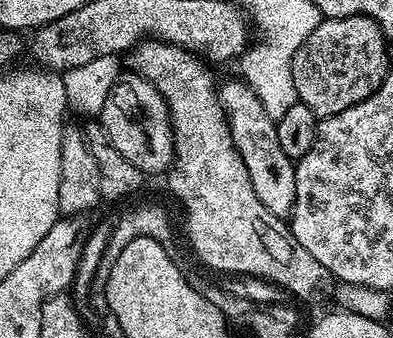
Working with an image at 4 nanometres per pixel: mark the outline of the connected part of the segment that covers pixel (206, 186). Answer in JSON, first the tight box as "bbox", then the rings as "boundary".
{"bbox":[127,38,327,299],"boundary":[[[151,38],[142,39],[136,47],[128,52],[127,58],[129,58],[128,70],[132,74],[141,75],[147,81],[151,81],[151,85],[155,85],[155,89],[159,89],[163,101],[167,101],[167,109],[169,110],[169,118],[173,129],[173,166],[169,168],[167,178],[169,178],[169,187],[173,190],[174,197],[185,206],[185,227],[189,230],[187,243],[188,246],[193,248],[194,255],[202,263],[212,267],[218,273],[232,273],[234,276],[253,276],[267,283],[272,283],[278,289],[286,287],[291,294],[298,295],[301,299],[315,294],[320,289],[321,282],[327,279],[327,272],[323,269],[323,265],[319,265],[319,261],[315,261],[315,257],[311,257],[311,253],[307,253],[307,249],[303,249],[303,245],[299,245],[299,241],[295,241],[295,237],[287,226],[286,220],[280,215],[271,213],[267,209],[267,205],[263,205],[263,201],[259,201],[255,189],[251,189],[251,177],[247,177],[247,165],[243,165],[243,161],[233,144],[231,129],[229,128],[229,118],[225,116],[225,111],[221,107],[219,83],[218,80],[213,80],[213,75],[209,72],[210,64],[206,60],[194,55],[192,51],[186,51],[184,47],[177,47],[174,43],[164,43],[161,39]]]}

